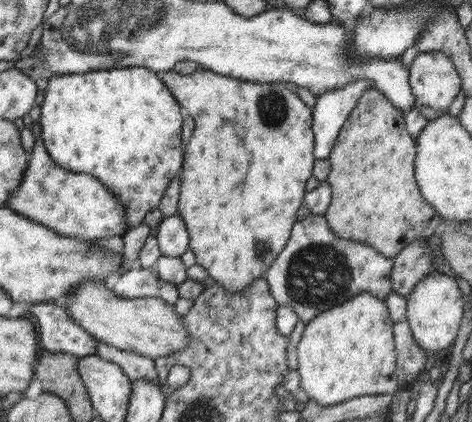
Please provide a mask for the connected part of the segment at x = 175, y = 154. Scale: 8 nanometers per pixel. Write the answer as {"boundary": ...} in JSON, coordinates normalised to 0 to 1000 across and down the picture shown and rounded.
{"boundary":[[[309,159],[244,161],[239,166],[210,166],[161,173],[114,178],[102,187],[102,201],[91,230],[85,275],[85,327],[91,332],[100,363],[114,377],[114,384],[133,400],[153,408],[182,410],[201,417],[244,467],[261,483],[267,531],[273,540],[297,536],[309,505],[333,495],[341,464],[350,457],[358,431],[383,400],[388,382],[388,358],[383,348],[383,291],[388,291],[388,263],[367,235],[358,209],[341,192],[339,175],[311,164]]]}

